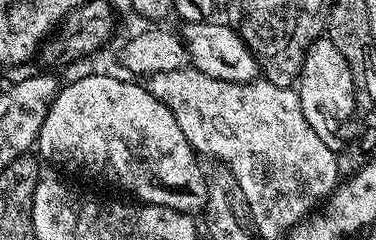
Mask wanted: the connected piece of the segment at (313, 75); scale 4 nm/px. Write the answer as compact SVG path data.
M320 37L313 41L313 45L309 45L309 53L301 65L297 90L305 121L313 125L313 133L317 133L317 137L321 137L329 149L338 152L345 143L345 139L339 136L339 130L356 114L355 86L349 61L345 61L345 56L337 49L337 45L333 45L331 39Z

